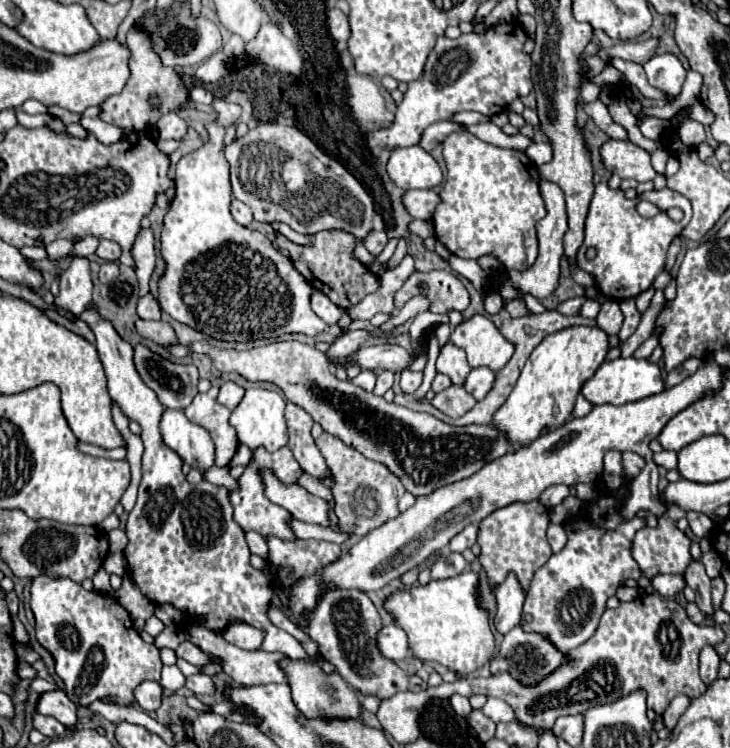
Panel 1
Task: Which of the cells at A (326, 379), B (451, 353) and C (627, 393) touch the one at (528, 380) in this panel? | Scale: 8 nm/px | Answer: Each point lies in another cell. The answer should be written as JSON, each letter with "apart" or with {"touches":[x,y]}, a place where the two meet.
{"A":{"touches":[504,433]},"B":"apart","C":{"touches":[591,376]}}

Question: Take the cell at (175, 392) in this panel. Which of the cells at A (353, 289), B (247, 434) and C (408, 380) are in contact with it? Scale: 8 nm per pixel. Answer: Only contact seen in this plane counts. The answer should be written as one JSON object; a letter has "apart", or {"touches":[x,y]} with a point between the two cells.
{"A":"apart","B":"apart","C":"apart"}

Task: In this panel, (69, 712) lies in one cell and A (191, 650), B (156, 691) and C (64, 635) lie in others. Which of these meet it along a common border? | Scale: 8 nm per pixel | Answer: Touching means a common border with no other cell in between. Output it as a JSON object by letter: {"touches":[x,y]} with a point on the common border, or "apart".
{"A":"apart","B":"apart","C":{"touches":[69,698]}}

